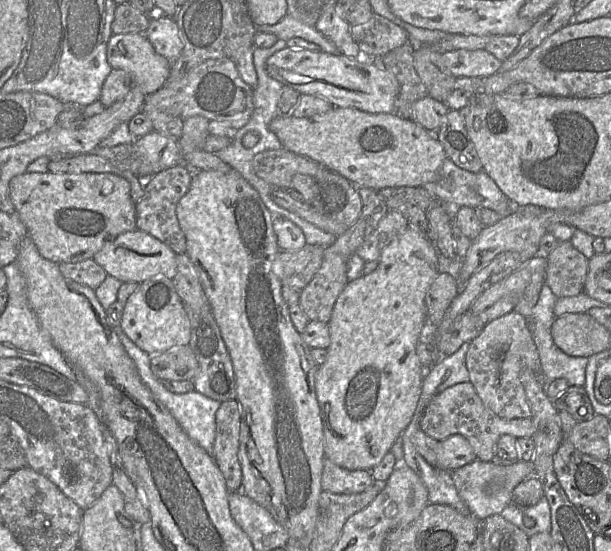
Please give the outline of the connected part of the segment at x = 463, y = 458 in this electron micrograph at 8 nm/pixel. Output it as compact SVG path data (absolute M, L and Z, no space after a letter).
M460 434L439 441L437 446L437 467L452 471L476 460L476 454L469 441Z

